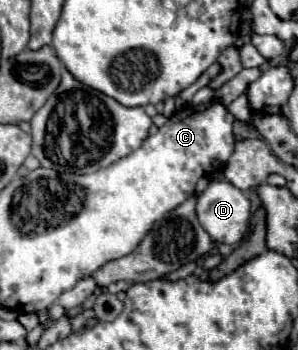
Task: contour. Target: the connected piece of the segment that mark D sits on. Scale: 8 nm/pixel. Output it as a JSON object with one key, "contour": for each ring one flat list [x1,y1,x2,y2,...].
{"contour":[[213,179,209,183,209,187,205,189,205,193,197,199,197,217,199,217,201,225,203,225,203,229,211,235,211,239,215,243,235,245,235,243,239,243,243,239,243,235,249,229,251,201,243,191,239,191,231,183,223,181,223,179]]}

